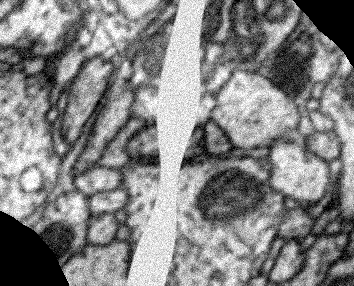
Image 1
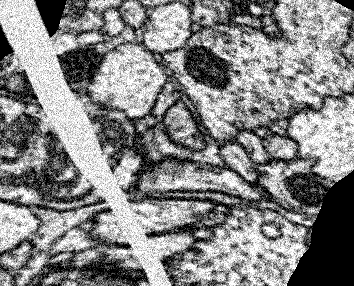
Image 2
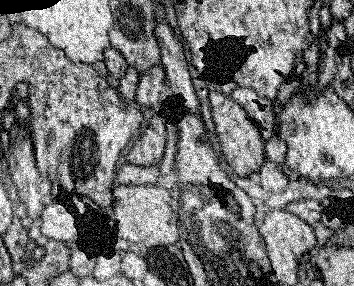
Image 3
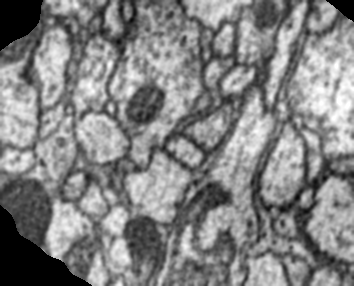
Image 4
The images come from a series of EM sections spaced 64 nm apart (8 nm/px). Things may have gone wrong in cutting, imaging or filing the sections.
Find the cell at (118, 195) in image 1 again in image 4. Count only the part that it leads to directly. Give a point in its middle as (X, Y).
(216, 68)

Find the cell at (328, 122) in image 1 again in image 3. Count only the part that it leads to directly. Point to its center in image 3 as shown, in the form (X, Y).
(108, 264)

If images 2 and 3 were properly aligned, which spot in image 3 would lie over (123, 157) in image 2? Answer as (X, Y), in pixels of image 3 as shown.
(197, 180)

